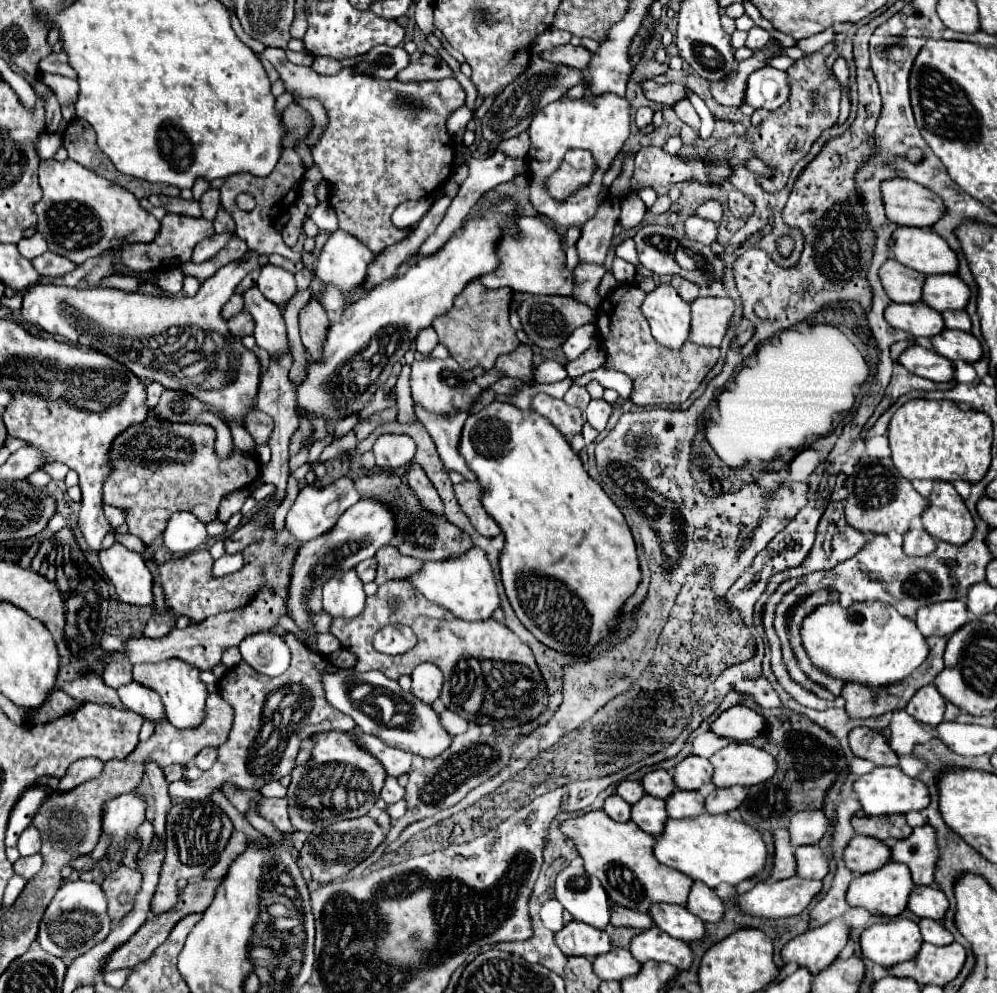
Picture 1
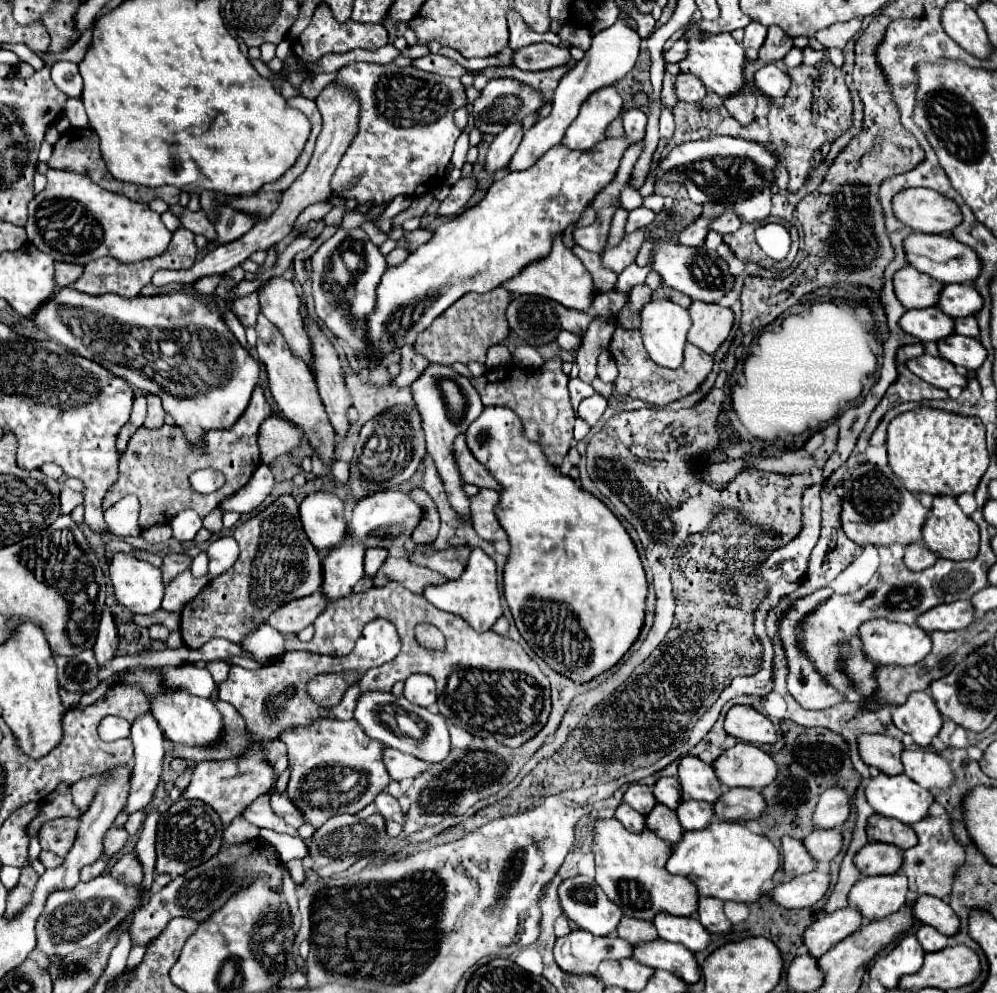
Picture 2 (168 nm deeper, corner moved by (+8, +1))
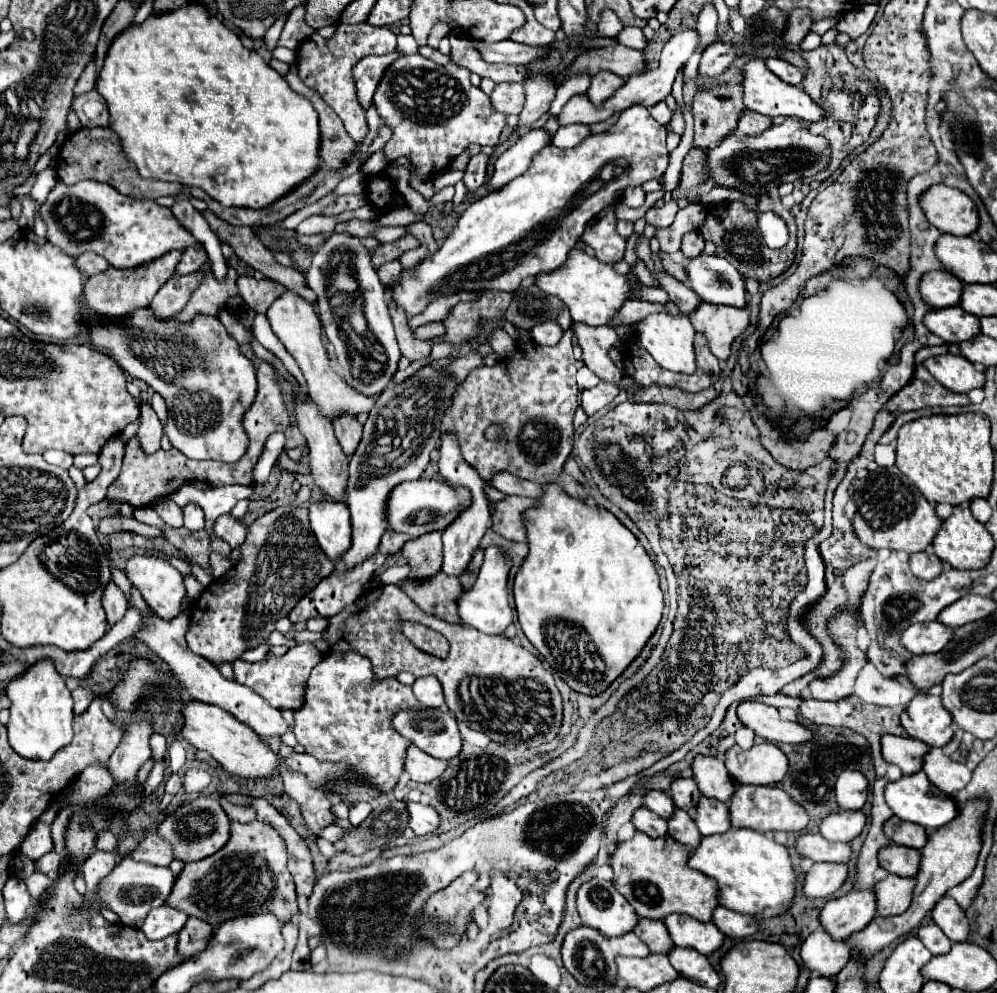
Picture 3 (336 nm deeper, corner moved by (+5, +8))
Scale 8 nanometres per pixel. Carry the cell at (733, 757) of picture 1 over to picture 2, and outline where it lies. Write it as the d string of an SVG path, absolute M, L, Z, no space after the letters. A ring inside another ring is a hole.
M743 741L721 753L713 769L725 787L763 789L777 777L775 761L763 749Z

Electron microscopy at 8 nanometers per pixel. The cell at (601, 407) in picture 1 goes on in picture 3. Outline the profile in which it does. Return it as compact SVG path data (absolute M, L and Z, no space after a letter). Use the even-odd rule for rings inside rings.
M600 382L594 388L582 390L582 408L584 408L584 412L588 416L596 414L604 406L608 406L618 396L618 392L620 392L620 388L616 384L608 384L608 382Z

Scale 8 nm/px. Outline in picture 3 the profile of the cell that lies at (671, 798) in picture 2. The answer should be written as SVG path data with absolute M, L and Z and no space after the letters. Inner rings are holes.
M676 778L672 782L670 794L672 794L674 804L682 810L694 808L698 804L698 798L700 798L700 790L692 778Z

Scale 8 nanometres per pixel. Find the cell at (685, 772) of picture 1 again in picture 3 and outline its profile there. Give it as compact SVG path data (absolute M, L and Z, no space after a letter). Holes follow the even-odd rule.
M696 756L694 758L694 780L706 798L716 798L720 802L728 802L734 794L734 780L730 778L722 760L712 756Z

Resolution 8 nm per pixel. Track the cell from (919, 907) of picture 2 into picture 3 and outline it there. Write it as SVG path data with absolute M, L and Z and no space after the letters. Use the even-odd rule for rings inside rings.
M942 898L932 908L932 920L952 942L964 942L968 938L968 918L954 898Z

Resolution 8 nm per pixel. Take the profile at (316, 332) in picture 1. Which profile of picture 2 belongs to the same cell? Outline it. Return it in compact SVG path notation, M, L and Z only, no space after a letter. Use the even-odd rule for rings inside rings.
M307 327L307 337L311 337L311 349L315 353L315 383L329 415L329 421L339 437L345 437L349 431L349 419L345 415L351 405L343 381L343 371L339 357L321 327Z

